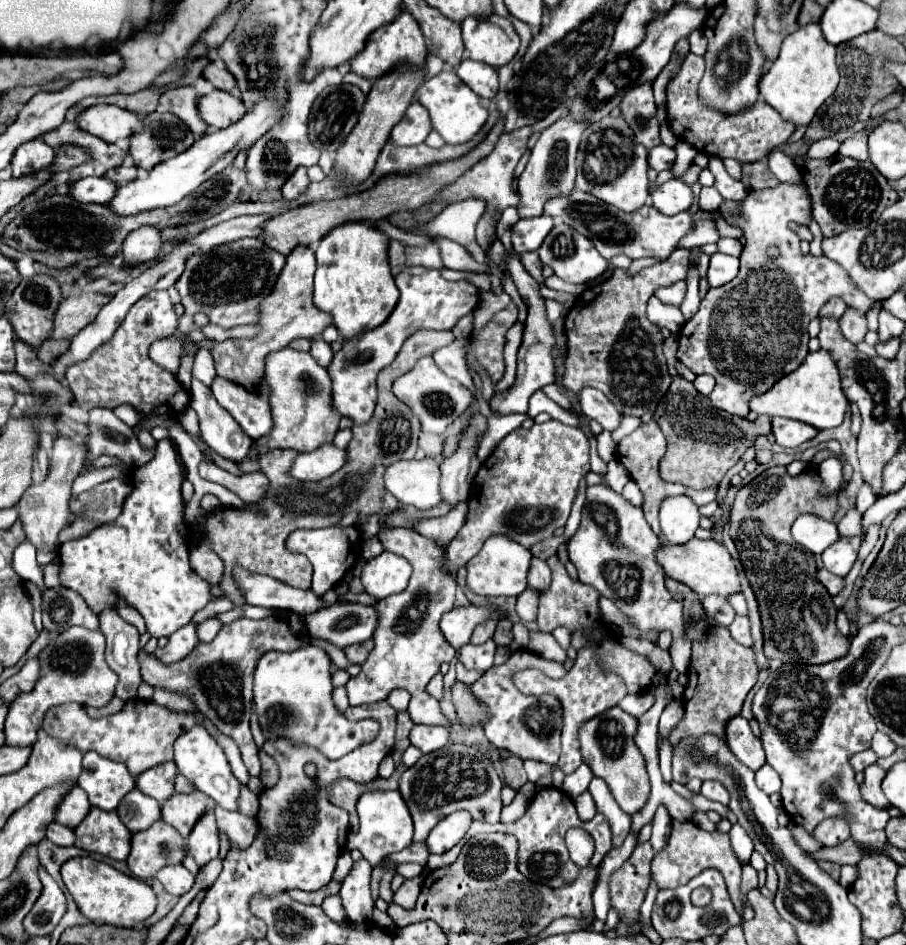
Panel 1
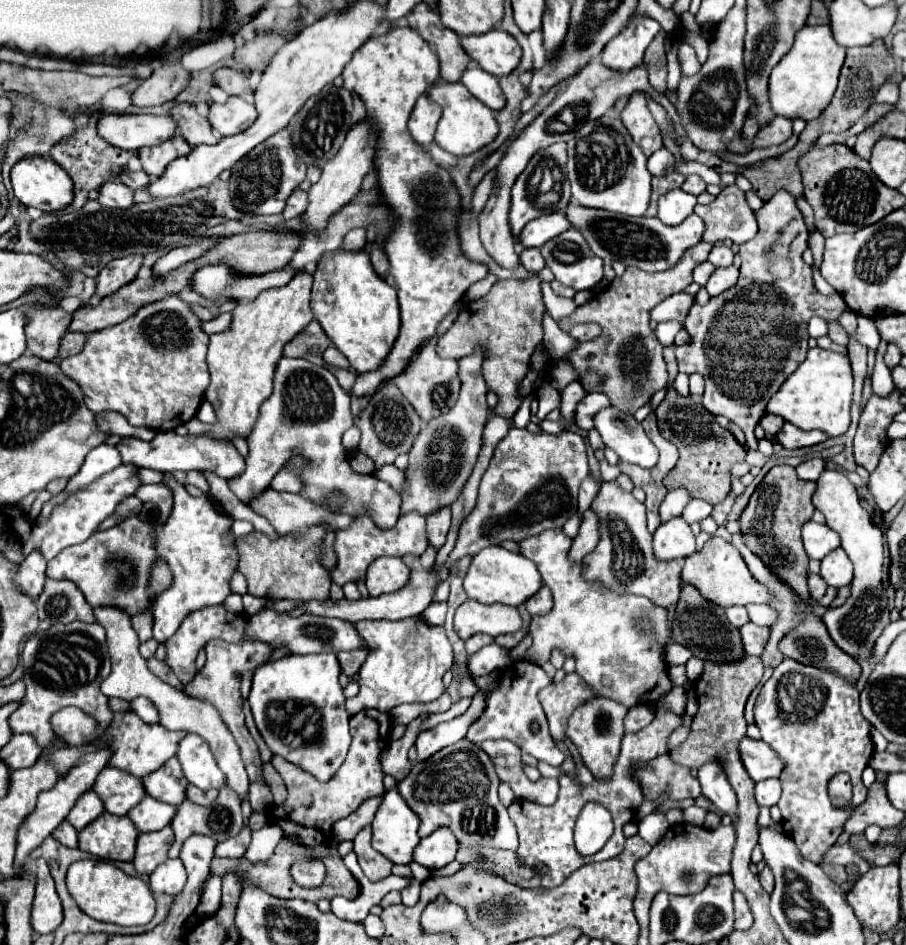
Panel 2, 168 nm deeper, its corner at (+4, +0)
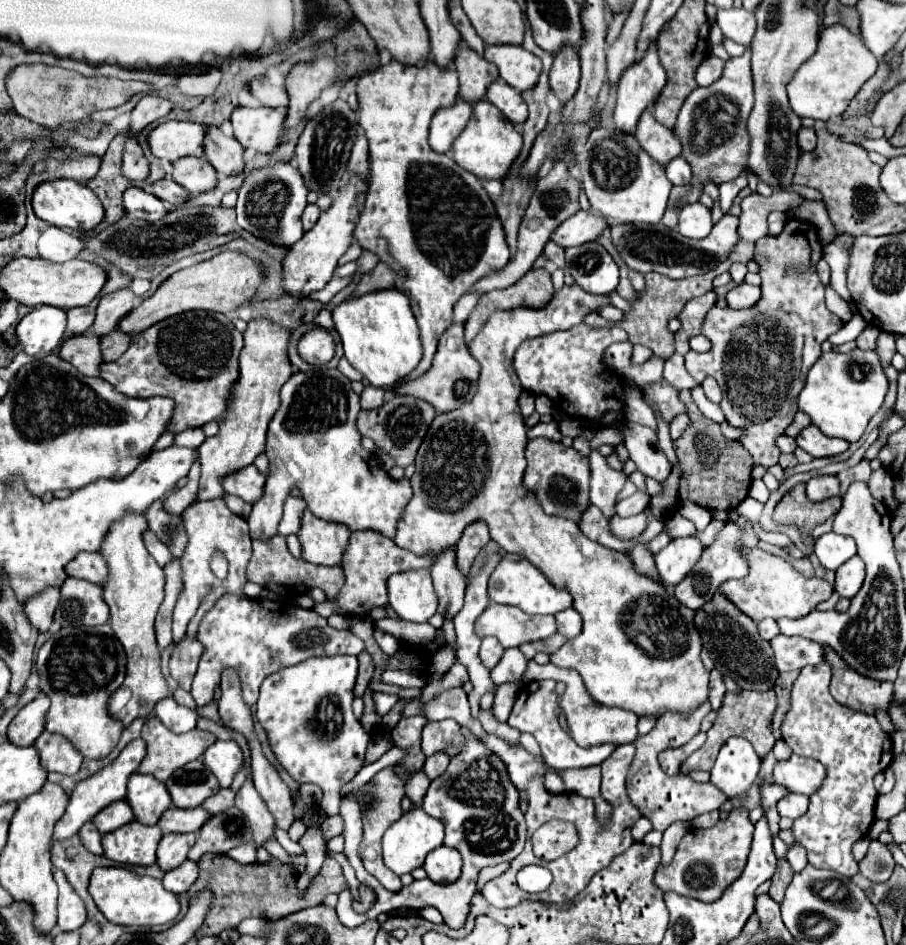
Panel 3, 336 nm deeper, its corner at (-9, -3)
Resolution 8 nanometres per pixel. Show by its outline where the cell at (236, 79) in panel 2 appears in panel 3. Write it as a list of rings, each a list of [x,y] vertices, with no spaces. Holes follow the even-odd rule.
[[[253,79],[251,81],[251,93],[265,105],[265,107],[278,108],[284,110],[288,107],[288,96],[284,87],[277,89],[273,85],[269,85],[263,79]]]

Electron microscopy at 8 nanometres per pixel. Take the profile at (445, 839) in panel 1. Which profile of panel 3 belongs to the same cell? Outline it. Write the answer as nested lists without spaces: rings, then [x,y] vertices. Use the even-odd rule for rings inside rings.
[[[441,845],[427,855],[423,869],[427,871],[427,877],[433,883],[441,883],[441,885],[455,883],[461,875],[461,855],[457,849]]]

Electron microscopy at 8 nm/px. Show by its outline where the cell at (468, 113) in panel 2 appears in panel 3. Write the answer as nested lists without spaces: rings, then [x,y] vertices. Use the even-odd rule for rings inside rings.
[[[483,99],[473,105],[473,115],[471,115],[465,131],[455,139],[449,155],[453,157],[453,161],[457,165],[461,165],[469,173],[477,175],[479,179],[503,181],[507,177],[513,161],[519,157],[521,149],[523,149],[523,139],[511,125],[511,121],[507,121],[507,117],[503,117],[503,113],[499,113],[499,109],[495,109],[495,105],[491,105],[489,101]]]

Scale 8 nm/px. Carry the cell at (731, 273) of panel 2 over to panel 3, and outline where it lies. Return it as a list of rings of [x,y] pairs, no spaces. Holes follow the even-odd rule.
[[[743,283],[743,285],[737,285],[733,291],[727,293],[727,303],[733,309],[747,309],[747,307],[755,305],[759,301],[759,297],[761,297],[759,287]]]

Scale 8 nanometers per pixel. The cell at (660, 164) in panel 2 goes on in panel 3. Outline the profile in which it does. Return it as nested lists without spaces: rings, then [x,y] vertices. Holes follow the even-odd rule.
[[[675,157],[673,161],[667,163],[667,179],[673,185],[687,185],[691,181],[691,167],[683,157]]]

